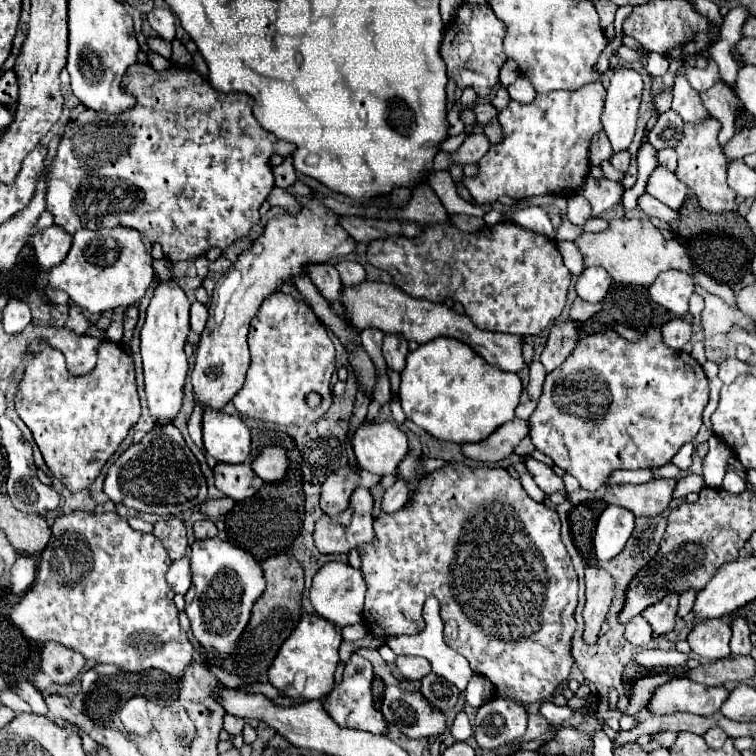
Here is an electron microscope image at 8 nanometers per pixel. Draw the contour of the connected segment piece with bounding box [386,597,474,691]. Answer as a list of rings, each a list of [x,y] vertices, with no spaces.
[[[428,597],[426,603],[424,603],[424,619],[426,619],[426,627],[422,633],[418,635],[412,635],[412,637],[390,637],[386,643],[388,647],[396,653],[396,655],[420,655],[420,657],[426,657],[430,663],[432,663],[432,671],[448,681],[452,681],[460,691],[466,689],[470,677],[474,675],[474,671],[470,669],[470,663],[464,655],[448,649],[448,645],[444,645],[444,639],[442,639],[442,619],[440,619],[440,613],[438,613],[438,601],[436,597]]]

